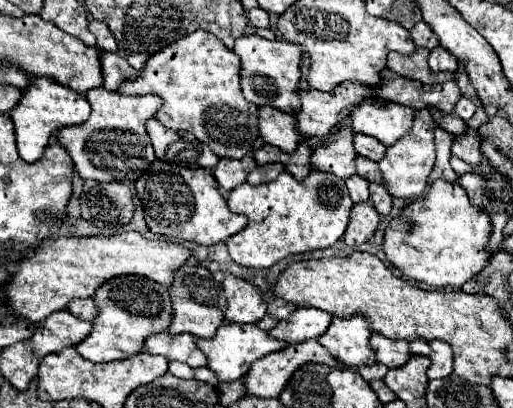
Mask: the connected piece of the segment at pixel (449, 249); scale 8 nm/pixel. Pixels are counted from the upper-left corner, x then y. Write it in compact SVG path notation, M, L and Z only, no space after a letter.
M435 180L425 196L405 206L401 216L387 224L383 250L387 260L415 282L433 288L463 286L489 264L491 252L487 246L491 230L489 214L473 206L467 192L457 182Z

